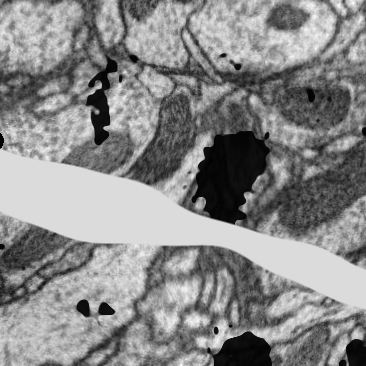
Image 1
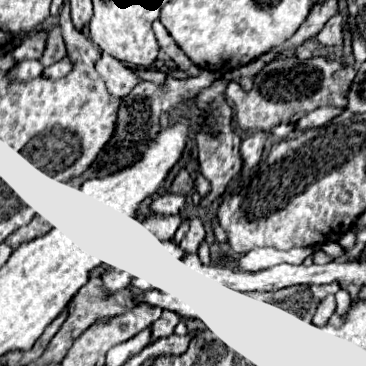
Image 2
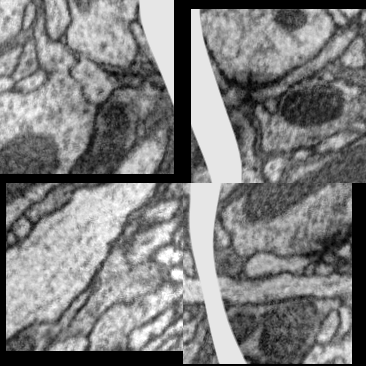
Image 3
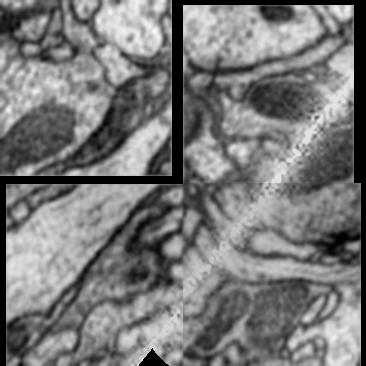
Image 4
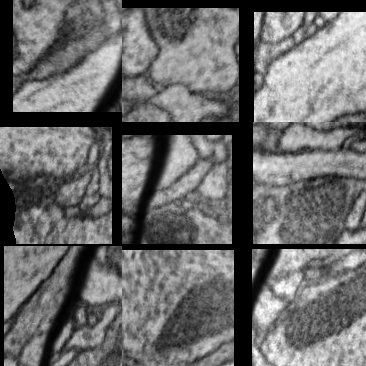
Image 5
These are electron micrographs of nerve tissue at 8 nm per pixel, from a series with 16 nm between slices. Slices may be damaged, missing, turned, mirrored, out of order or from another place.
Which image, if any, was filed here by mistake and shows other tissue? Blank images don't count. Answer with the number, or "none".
none

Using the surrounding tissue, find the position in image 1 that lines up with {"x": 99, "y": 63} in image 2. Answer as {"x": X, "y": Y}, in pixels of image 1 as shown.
{"x": 140, "y": 74}

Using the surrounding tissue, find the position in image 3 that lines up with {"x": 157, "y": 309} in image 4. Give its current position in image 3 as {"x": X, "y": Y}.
{"x": 166, "y": 307}

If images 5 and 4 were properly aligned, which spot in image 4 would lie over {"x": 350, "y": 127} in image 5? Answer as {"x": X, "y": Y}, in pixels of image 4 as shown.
{"x": 321, "y": 243}

